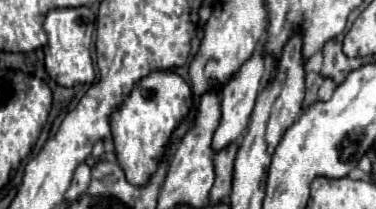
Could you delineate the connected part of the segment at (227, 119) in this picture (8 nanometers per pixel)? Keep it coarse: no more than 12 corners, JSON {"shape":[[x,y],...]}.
{"shape":[[252,55],[220,93],[220,151],[246,129],[266,57]]}

